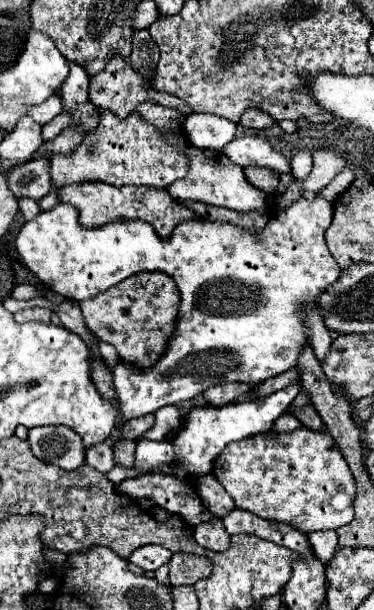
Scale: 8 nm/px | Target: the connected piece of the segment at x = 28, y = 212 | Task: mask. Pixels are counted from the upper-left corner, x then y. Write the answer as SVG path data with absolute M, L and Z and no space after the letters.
M20 200L20 210L22 210L22 214L24 214L24 218L26 218L26 222L28 220L34 220L38 214L40 214L40 206L38 206L38 202L30 202L30 200Z

